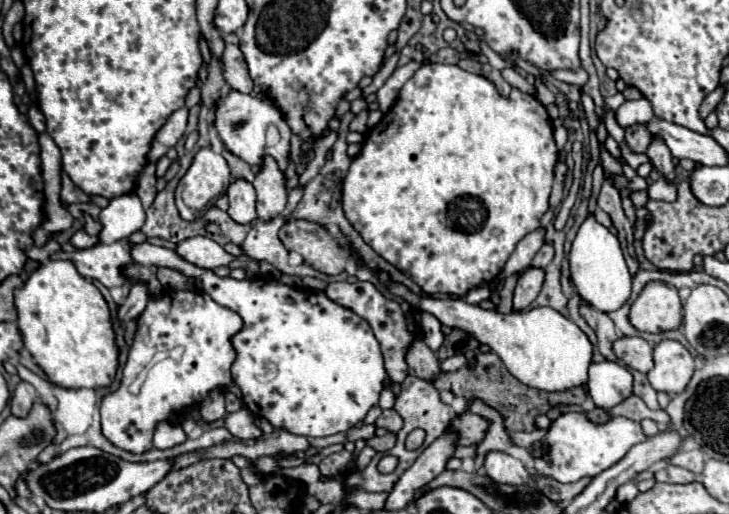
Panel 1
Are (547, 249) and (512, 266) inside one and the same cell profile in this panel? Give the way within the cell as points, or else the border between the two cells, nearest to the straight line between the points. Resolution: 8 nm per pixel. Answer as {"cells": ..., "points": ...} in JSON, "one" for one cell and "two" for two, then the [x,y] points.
{"cells":"two","points":[[530,266],[531,262],[533,261],[533,258],[541,249],[541,246],[543,246],[543,244],[546,243]]}

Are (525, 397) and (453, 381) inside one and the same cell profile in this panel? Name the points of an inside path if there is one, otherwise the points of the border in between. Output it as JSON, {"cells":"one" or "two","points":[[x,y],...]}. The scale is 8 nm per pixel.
{"cells":"one","points":[[489,389]]}

